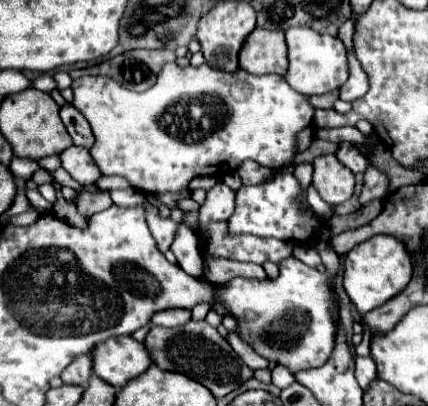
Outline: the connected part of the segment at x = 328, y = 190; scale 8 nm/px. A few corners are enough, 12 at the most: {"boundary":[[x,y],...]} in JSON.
{"boundary":[[335,155],[313,161],[313,187],[339,205],[353,195],[355,177]]}

